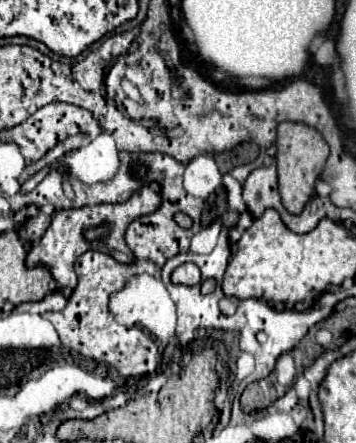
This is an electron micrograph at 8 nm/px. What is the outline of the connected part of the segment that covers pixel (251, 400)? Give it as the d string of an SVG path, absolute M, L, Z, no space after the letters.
M267 378L250 383L240 397L242 409L246 413L254 413L270 406L276 400L276 392L270 390L270 381Z

